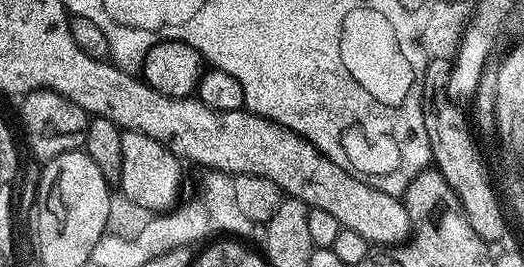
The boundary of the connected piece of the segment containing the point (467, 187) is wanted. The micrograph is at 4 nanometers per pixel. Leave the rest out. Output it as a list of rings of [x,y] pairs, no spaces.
[[[432,57],[428,60],[428,67],[423,73],[423,115],[425,116],[425,132],[429,136],[431,145],[431,161],[434,169],[449,184],[459,198],[461,208],[477,236],[481,236],[483,241],[494,244],[499,237],[507,230],[507,222],[503,219],[503,210],[499,207],[499,202],[495,199],[495,190],[491,187],[491,182],[487,179],[487,170],[483,167],[483,162],[479,159],[479,150],[475,147],[475,138],[471,135],[471,130],[467,127],[467,118],[462,114],[463,110],[458,105],[452,103],[447,96],[447,85],[451,74],[452,59]]]

